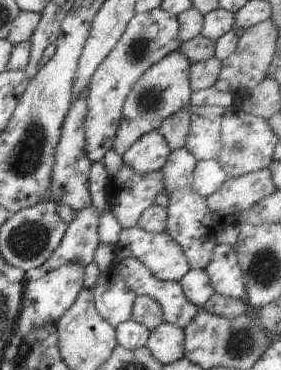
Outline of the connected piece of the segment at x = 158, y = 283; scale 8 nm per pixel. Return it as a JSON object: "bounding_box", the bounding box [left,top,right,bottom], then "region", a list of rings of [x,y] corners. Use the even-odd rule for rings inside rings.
{"bounding_box":[113,249,200,329],"region":[[[118,249],[114,255],[113,269],[125,286],[136,295],[153,298],[161,306],[165,323],[185,329],[200,308],[187,301],[180,284],[155,278],[153,272],[132,255]]]}

